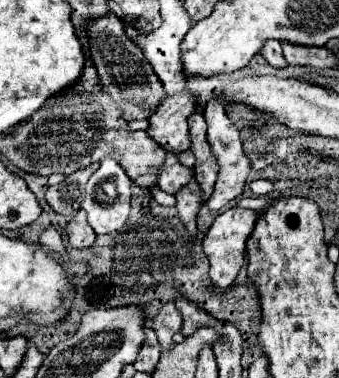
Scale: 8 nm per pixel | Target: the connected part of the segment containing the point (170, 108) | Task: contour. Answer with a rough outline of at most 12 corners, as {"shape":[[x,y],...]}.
{"shape":[[167,96],[147,134],[167,152],[191,148],[197,96]]}

